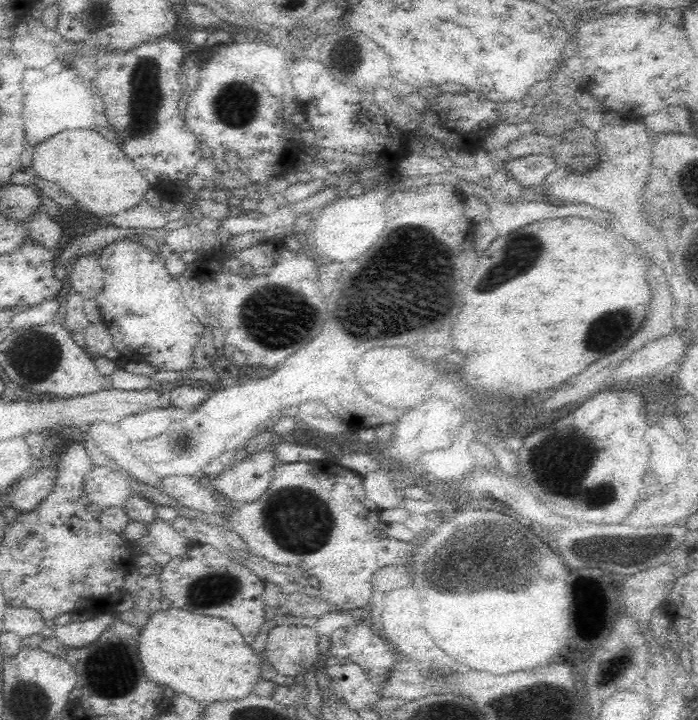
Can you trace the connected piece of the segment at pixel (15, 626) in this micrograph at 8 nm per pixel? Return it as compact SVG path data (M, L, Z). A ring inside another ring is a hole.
M9 607L3 618L3 630L13 632L26 642L34 642L49 630L50 623L38 613L23 607Z

